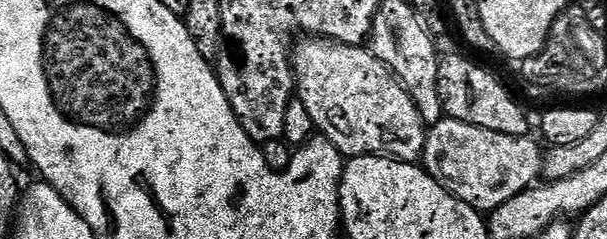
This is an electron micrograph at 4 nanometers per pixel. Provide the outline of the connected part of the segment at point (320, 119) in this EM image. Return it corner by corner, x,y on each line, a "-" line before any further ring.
305,39
292,50
291,60
299,100
316,125
316,132
331,141
342,155
350,157
395,157
398,161
422,160
427,126
419,115
419,107
408,91
383,62
368,48
360,45
340,45
328,39

